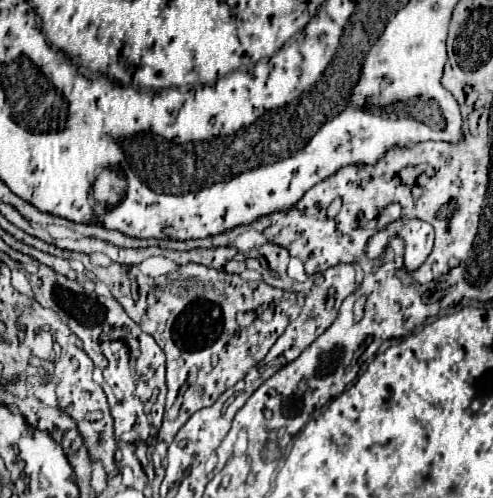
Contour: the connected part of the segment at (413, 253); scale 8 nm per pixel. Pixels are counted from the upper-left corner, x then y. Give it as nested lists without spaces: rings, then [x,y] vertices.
[[[397,218],[381,234],[383,238],[399,236],[405,242],[407,270],[417,270],[433,250],[433,226],[417,218]]]

